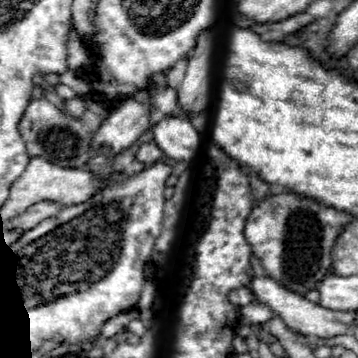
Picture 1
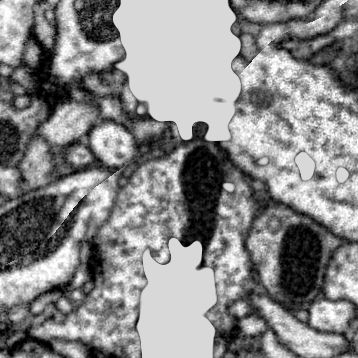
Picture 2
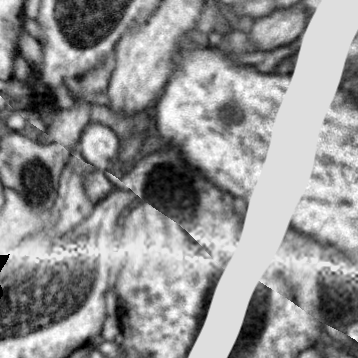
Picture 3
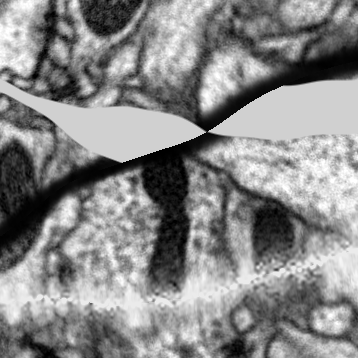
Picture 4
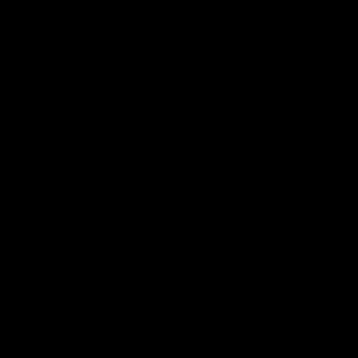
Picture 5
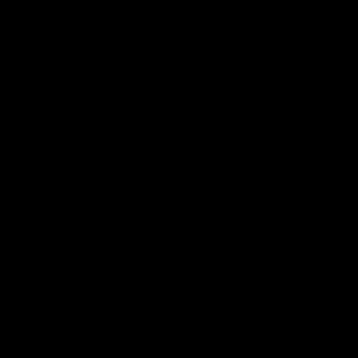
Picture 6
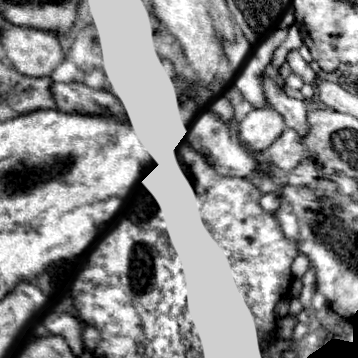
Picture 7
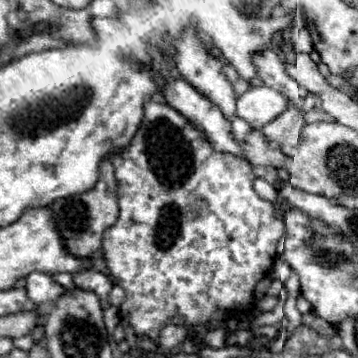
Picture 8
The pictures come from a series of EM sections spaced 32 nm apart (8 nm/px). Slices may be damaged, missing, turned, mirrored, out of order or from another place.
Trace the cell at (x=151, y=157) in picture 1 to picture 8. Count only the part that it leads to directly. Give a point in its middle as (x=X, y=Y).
(x=329, y=159)

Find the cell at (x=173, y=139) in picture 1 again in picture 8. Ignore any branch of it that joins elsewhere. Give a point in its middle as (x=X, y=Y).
(x=258, y=105)

